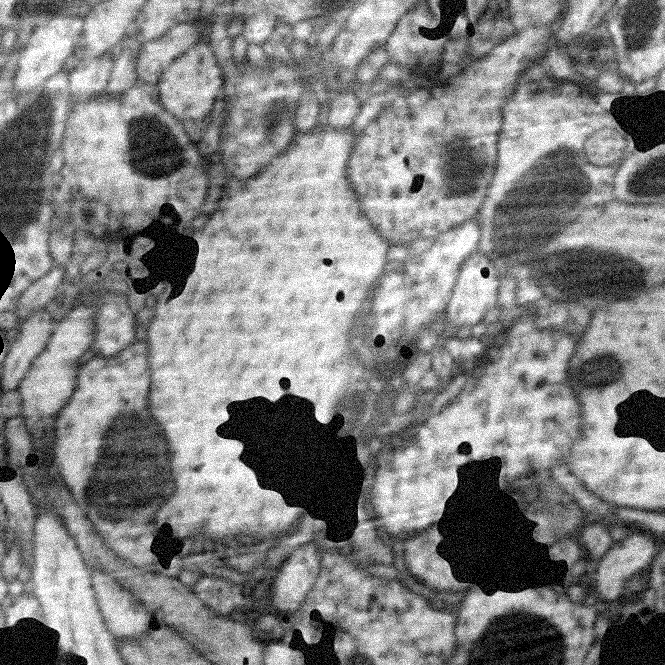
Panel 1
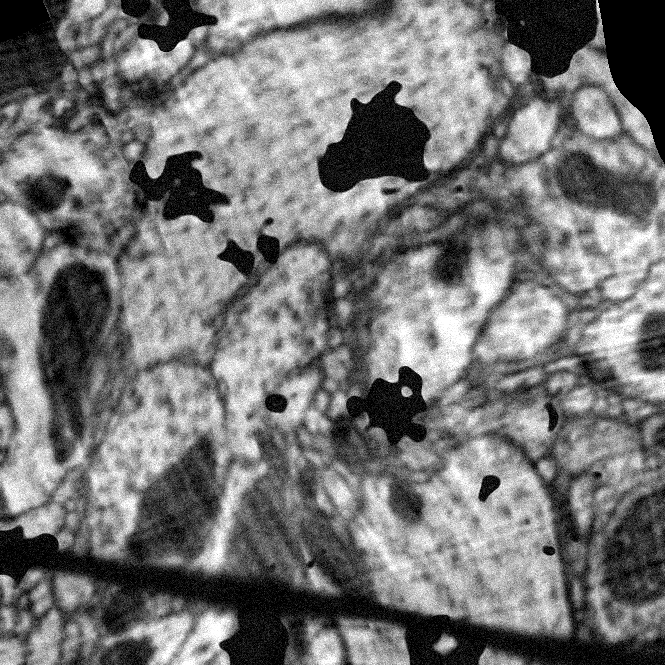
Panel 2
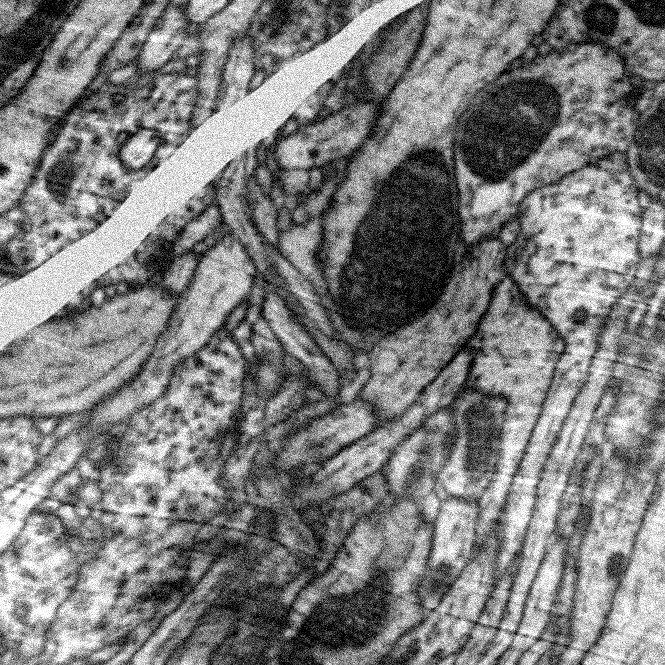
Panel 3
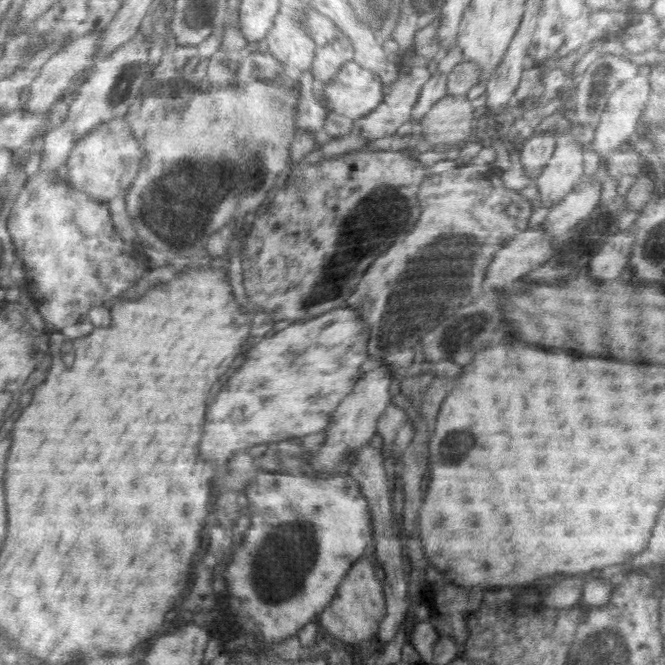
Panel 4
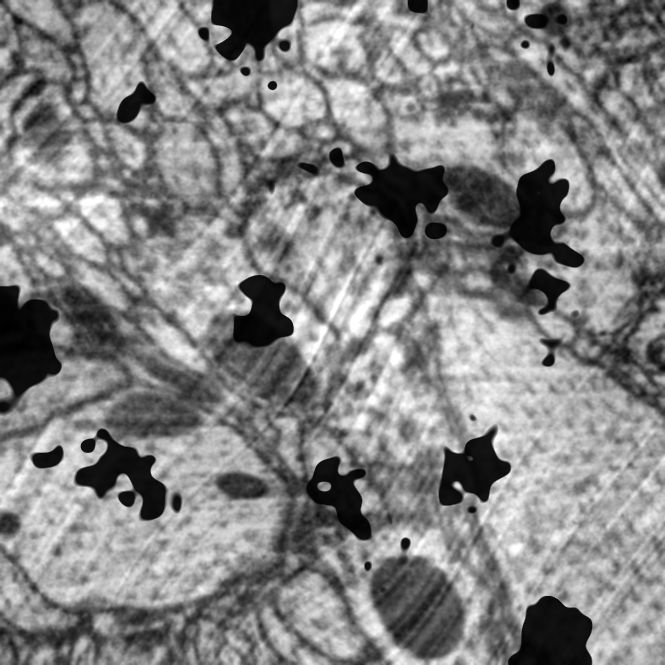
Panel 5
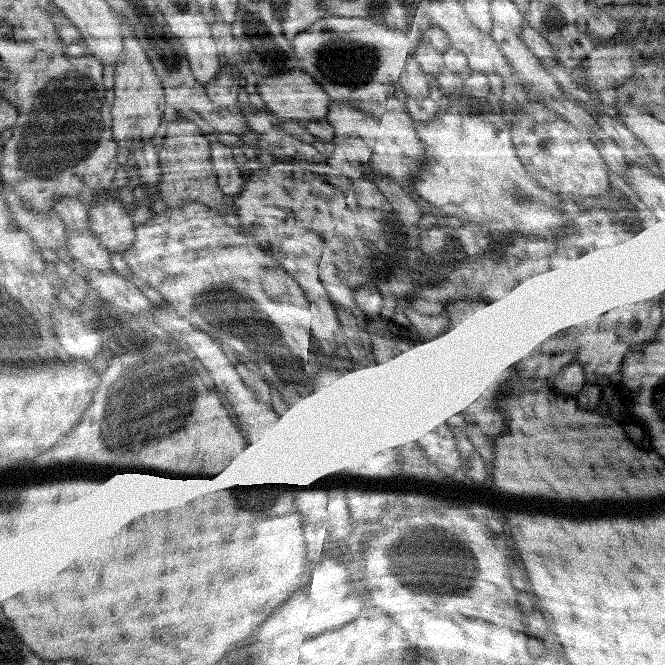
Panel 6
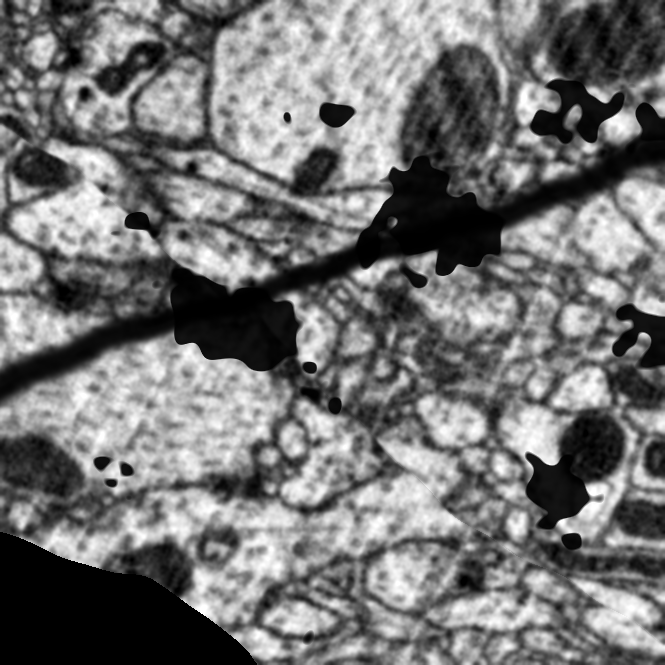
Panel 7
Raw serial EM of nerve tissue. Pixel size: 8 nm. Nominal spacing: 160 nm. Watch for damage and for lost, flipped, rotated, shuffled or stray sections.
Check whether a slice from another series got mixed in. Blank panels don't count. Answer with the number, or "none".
3

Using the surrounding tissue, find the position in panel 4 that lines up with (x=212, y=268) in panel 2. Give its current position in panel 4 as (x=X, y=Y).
(x=214, y=349)

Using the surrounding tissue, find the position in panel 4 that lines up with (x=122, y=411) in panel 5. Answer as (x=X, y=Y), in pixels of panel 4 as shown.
(x=536, y=348)

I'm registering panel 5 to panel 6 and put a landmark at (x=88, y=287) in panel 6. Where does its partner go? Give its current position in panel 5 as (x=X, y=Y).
(x=95, y=293)

